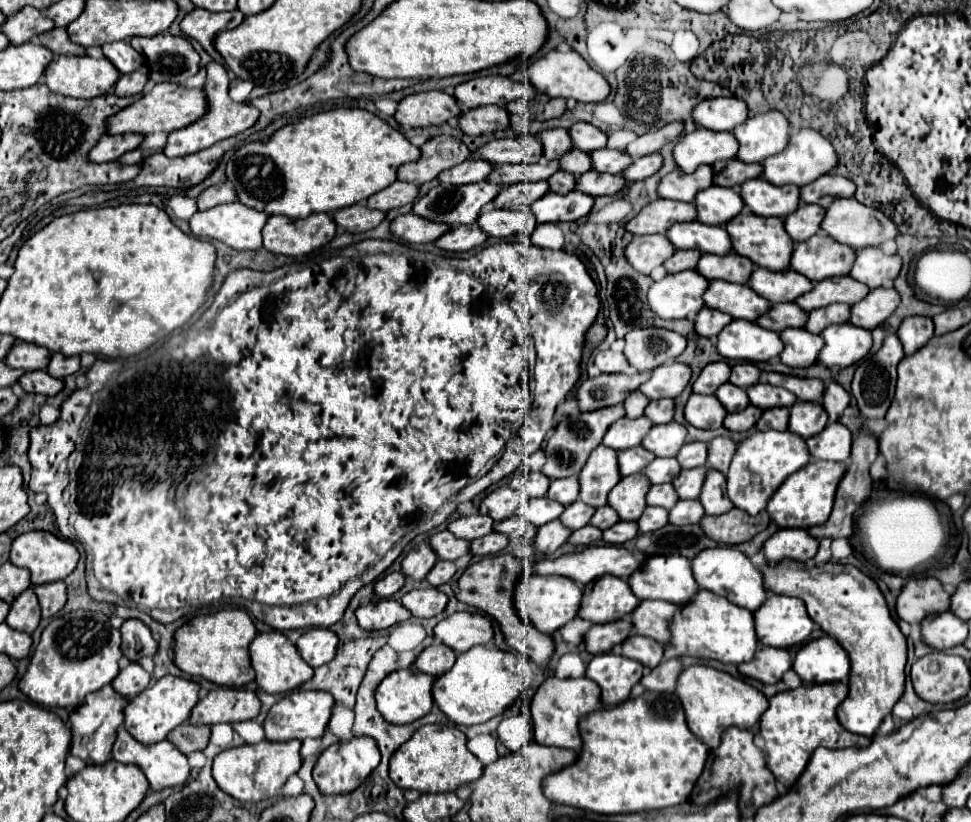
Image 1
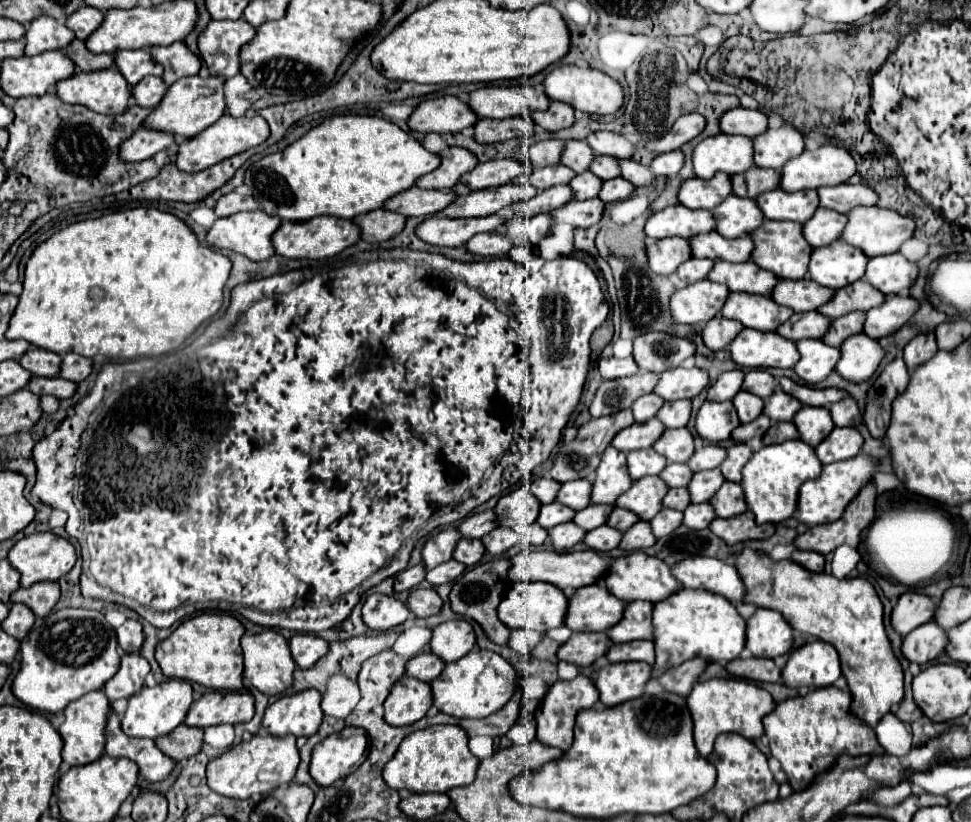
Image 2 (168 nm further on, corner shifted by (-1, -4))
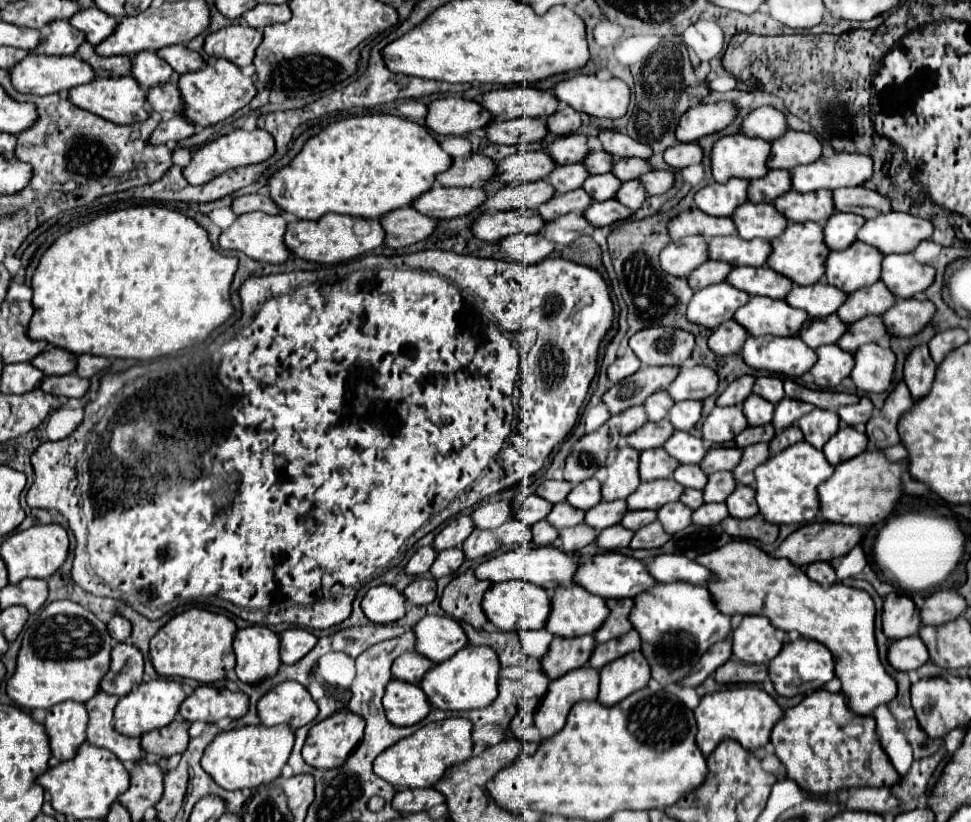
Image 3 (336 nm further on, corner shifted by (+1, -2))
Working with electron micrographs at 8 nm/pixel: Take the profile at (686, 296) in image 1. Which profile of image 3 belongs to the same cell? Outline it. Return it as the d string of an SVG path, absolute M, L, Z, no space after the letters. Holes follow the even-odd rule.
M713 284L695 292L687 306L687 318L705 328L717 328L725 320L731 320L735 310L749 302L749 294L733 288L731 284Z

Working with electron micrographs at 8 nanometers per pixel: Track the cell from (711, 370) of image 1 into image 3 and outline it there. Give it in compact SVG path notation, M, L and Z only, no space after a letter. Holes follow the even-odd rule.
M741 376L739 380L731 382L727 390L717 398L717 406L741 406L753 394L755 376Z

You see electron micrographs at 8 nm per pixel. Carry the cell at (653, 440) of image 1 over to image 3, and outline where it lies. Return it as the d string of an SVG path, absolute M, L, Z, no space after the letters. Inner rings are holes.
M677 430L663 448L681 464L699 464L707 452L701 438L689 432L681 432L681 430Z

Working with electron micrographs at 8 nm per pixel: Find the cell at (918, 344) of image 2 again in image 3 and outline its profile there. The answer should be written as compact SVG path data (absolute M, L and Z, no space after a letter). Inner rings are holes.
M927 346L915 348L905 362L905 384L913 396L913 400L921 400L929 394L931 384L935 380L935 362Z

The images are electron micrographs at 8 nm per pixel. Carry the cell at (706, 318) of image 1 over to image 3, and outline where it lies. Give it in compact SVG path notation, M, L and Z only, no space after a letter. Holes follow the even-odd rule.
M729 320L727 324L721 324L709 336L709 348L719 356L739 354L745 340L747 340L747 330L741 324L737 324L735 320Z

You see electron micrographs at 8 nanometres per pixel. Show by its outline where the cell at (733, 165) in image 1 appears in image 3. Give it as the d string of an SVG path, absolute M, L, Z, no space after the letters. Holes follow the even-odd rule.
M769 170L765 178L753 180L749 186L751 202L775 202L775 198L783 196L791 190L791 174L787 170Z

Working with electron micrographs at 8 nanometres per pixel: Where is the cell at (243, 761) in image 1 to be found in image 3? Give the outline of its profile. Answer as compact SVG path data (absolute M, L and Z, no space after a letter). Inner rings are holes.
M241 726L219 732L205 748L203 768L225 790L251 790L281 776L283 766L293 750L293 730L289 726Z

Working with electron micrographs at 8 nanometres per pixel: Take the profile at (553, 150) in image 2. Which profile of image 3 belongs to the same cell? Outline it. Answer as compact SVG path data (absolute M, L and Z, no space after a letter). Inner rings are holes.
M569 134L569 136L557 138L549 146L549 154L561 166L563 164L581 164L589 152L591 152L591 148L587 144L587 136L583 136L583 134Z

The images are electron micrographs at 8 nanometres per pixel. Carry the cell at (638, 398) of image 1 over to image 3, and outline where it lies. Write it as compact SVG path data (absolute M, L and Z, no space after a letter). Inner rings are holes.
M657 392L655 396L649 396L645 402L645 410L647 410L649 420L659 422L659 420L667 418L667 412L673 408L673 404L675 404L675 400L667 392Z

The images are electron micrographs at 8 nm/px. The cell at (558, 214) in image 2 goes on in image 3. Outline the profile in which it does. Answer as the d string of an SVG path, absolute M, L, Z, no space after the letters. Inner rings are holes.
M605 200L605 202L593 202L591 208L587 208L587 212L583 214L593 226L611 226L619 220L627 220L631 218L635 212L625 208L621 202L617 200Z

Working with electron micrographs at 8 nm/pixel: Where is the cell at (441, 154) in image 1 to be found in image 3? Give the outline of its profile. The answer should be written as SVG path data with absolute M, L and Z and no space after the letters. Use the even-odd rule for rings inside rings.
M467 154L455 158L453 166L437 176L441 186L483 186L497 174L497 162L483 154Z

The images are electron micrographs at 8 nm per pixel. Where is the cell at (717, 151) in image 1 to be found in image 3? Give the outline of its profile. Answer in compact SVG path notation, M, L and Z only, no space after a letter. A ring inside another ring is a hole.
M741 132L733 136L723 136L715 142L711 154L713 178L721 184L729 182L731 178L763 178L769 172L769 152L771 144L767 140L749 138Z

